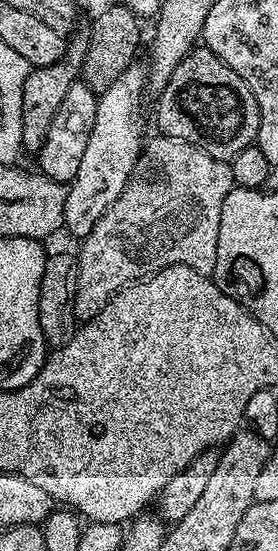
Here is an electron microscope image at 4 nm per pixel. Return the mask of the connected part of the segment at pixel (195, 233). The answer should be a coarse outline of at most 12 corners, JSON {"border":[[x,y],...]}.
{"border":[[175,137],[144,144],[80,240],[75,317],[171,265],[212,276],[235,184]]}

